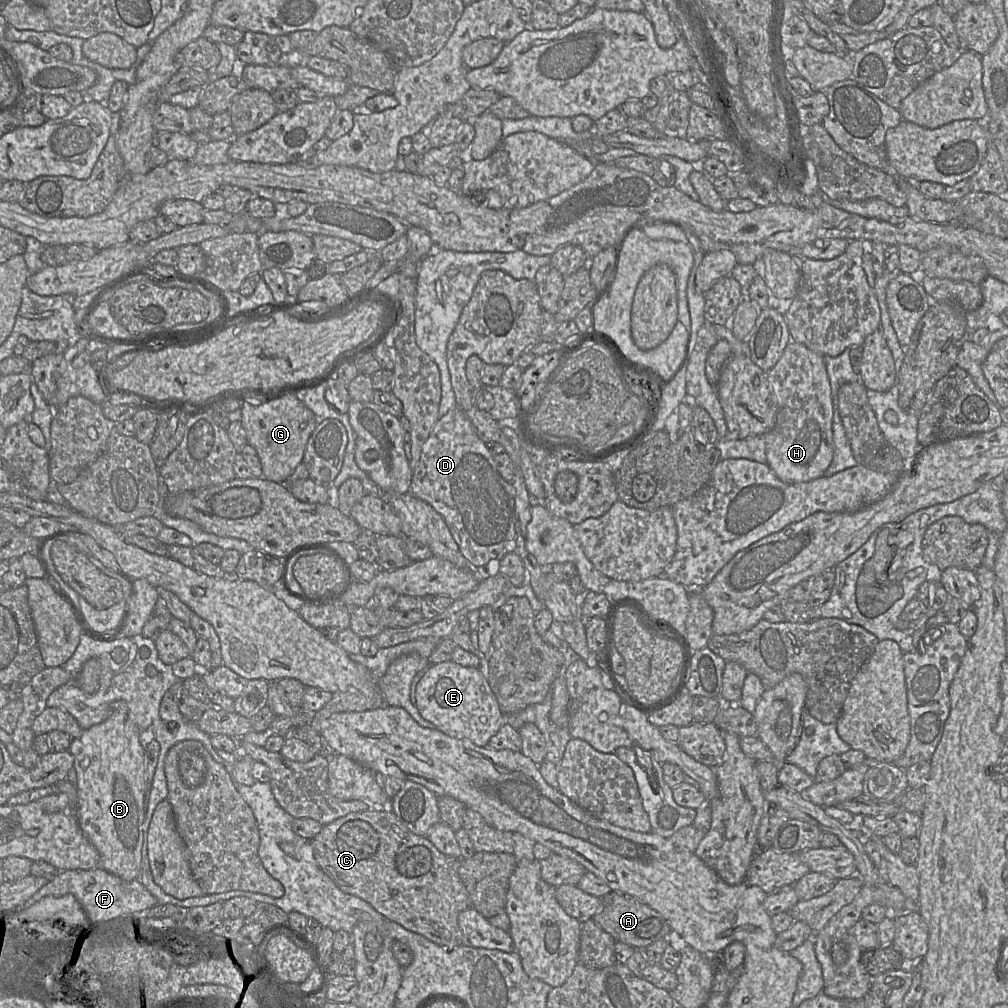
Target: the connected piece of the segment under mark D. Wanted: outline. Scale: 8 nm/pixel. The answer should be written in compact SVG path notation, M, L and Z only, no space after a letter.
M459 407L450 410L446 415L439 418L434 425L428 439L422 447L419 462L412 472L410 492L417 498L431 505L444 519L462 555L475 568L485 568L491 560L501 560L507 553L515 551L516 539L516 508L515 489L512 483L505 481L498 472L494 455L488 445L477 435L469 416Z

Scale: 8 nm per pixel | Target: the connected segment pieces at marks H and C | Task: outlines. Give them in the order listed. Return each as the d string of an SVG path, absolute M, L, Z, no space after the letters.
M791 340L781 358L767 372L767 378L776 405L777 416L774 427L766 434L765 438L766 463L776 476L786 483L808 482L824 476L834 454L833 403L824 356L810 350L801 343Z
M389 808L350 813L323 826L310 842L318 866L343 892L363 899L384 917L440 946L462 945L458 915L471 904L458 873L460 859L443 854L428 837L411 832Z

